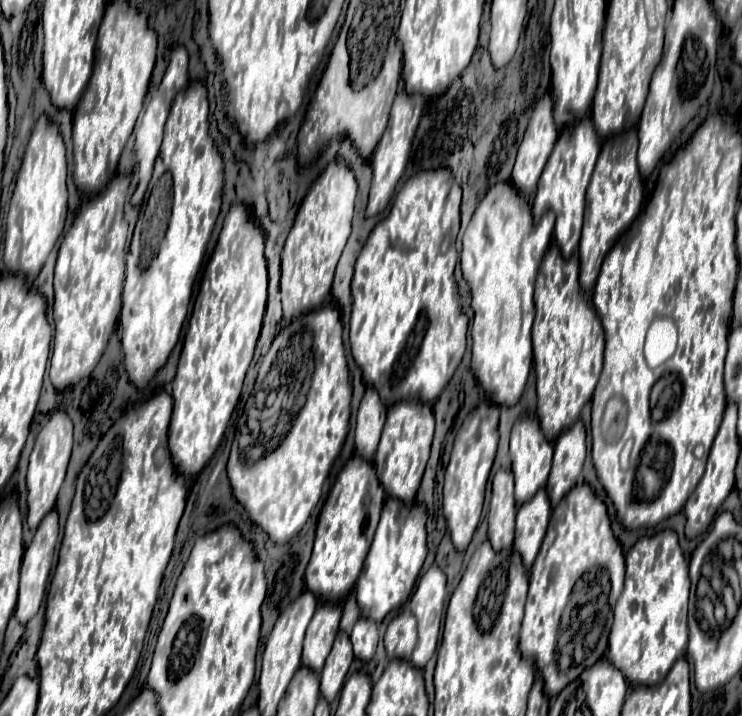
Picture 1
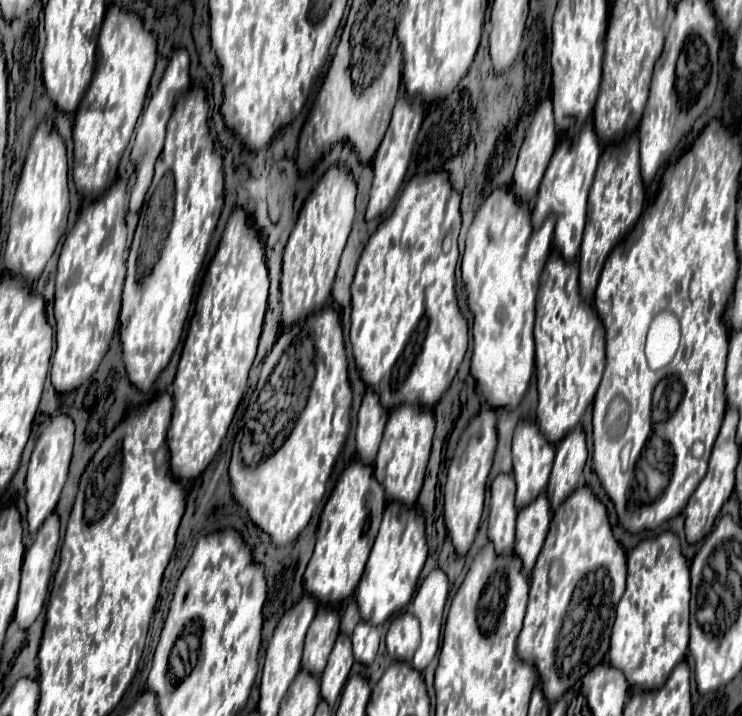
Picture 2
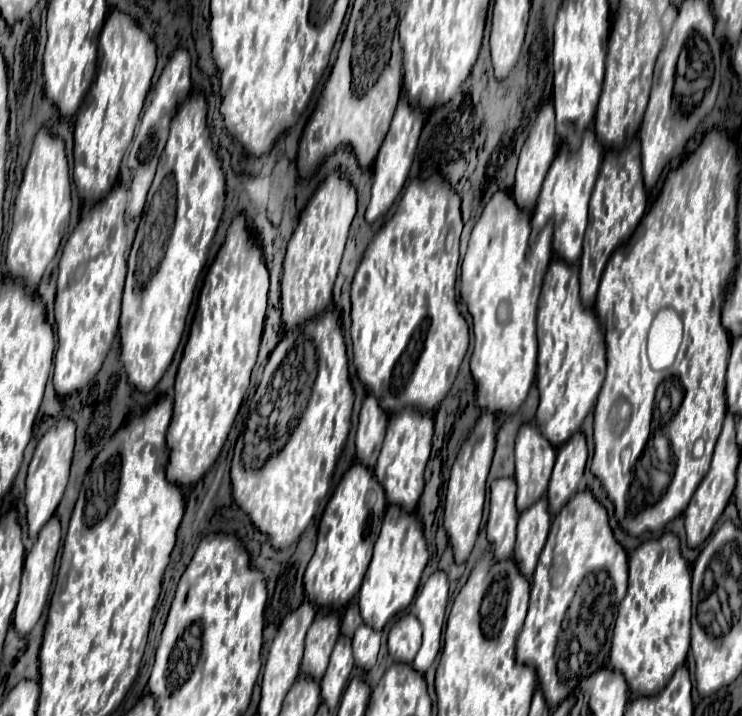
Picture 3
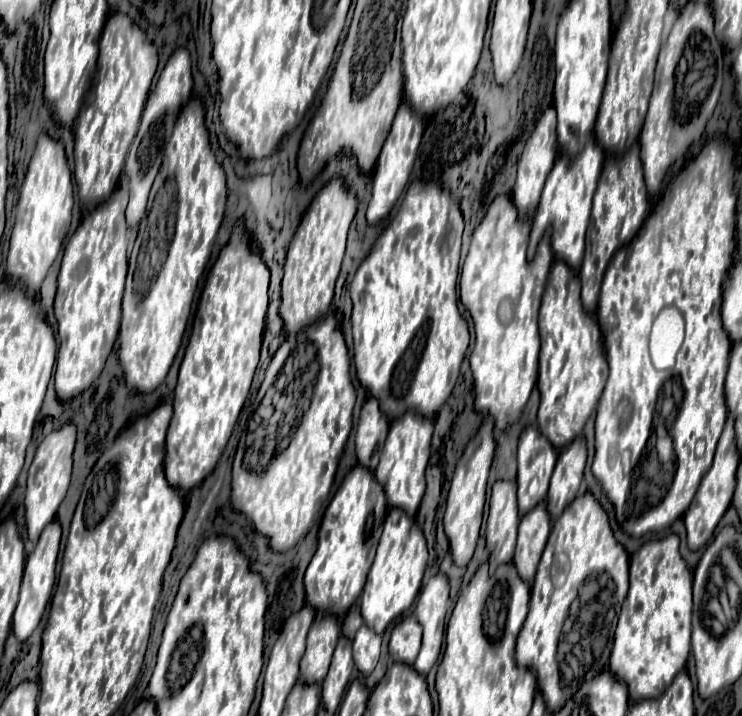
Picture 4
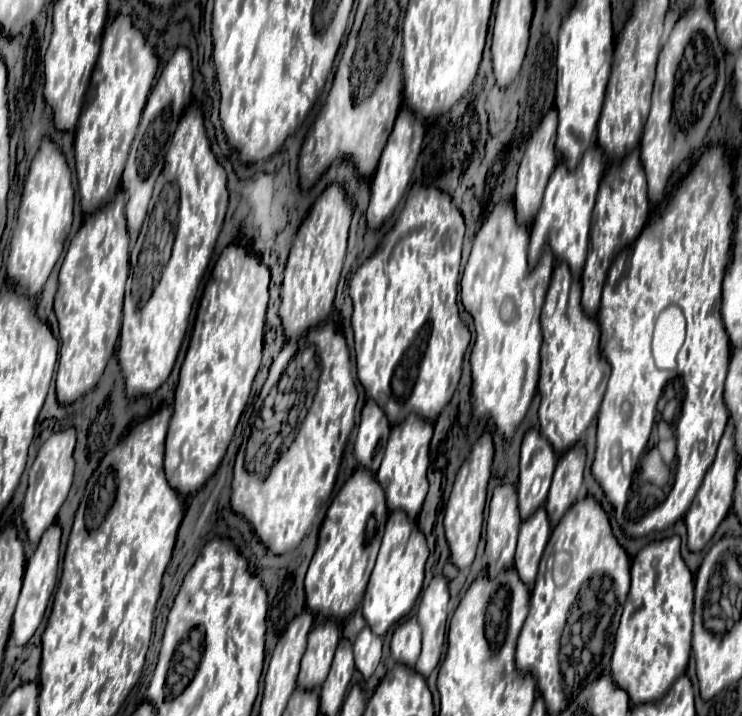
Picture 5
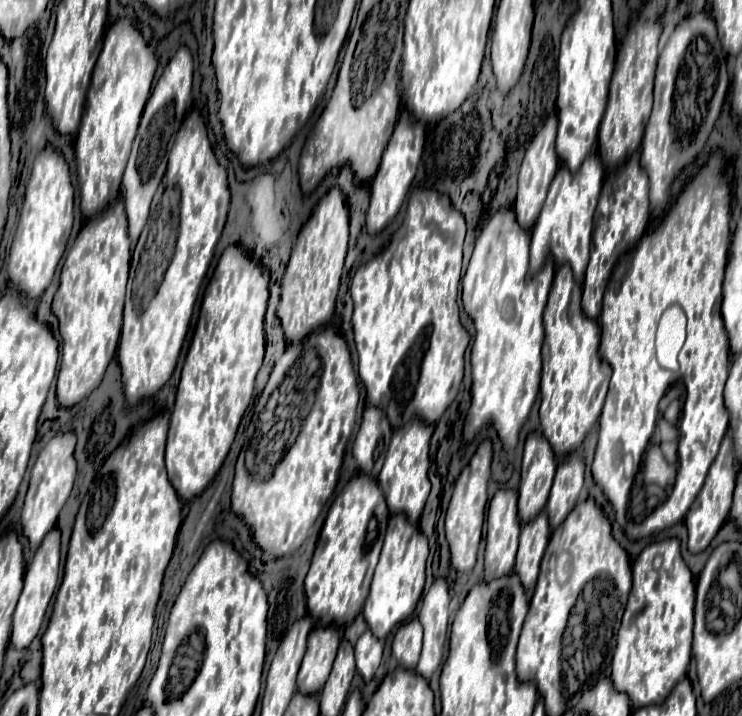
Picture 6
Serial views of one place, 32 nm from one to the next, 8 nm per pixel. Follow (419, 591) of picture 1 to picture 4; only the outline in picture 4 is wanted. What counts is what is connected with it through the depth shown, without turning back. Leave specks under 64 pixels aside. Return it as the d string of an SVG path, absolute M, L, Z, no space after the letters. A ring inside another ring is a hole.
M438 572L420 590L412 612L424 628L422 648L414 662L414 670L418 670L424 676L440 656L446 612L448 612L448 578L442 572Z

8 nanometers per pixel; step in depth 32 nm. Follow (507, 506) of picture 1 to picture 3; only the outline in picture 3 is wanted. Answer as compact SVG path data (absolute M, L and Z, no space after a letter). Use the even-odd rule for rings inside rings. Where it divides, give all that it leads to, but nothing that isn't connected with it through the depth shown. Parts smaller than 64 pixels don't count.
M496 478L490 486L490 516L488 516L488 542L494 546L496 560L510 558L516 538L516 482L514 478Z

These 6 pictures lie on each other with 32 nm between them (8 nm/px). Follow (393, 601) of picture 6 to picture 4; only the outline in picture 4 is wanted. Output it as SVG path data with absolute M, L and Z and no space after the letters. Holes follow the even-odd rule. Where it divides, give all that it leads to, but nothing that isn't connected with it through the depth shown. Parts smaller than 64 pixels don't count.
M388 508L384 530L376 548L376 558L368 572L360 600L362 618L368 628L382 634L394 618L398 618L412 606L420 590L426 564L428 564L428 548L422 528L416 524L414 518L406 516L406 512L402 512L400 508Z

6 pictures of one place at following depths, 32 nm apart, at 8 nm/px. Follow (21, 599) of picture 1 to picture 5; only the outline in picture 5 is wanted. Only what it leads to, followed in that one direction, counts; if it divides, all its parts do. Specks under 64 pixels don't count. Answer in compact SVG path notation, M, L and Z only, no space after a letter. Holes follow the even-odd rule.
M52 524L46 530L46 536L42 536L36 552L30 556L30 560L26 562L26 572L24 572L24 584L22 584L22 592L16 605L16 612L13 614L11 636L16 640L18 646L24 646L32 634L36 632L36 628L40 626L48 600L54 592L56 586L56 572L58 572L58 552L60 550L60 526Z

